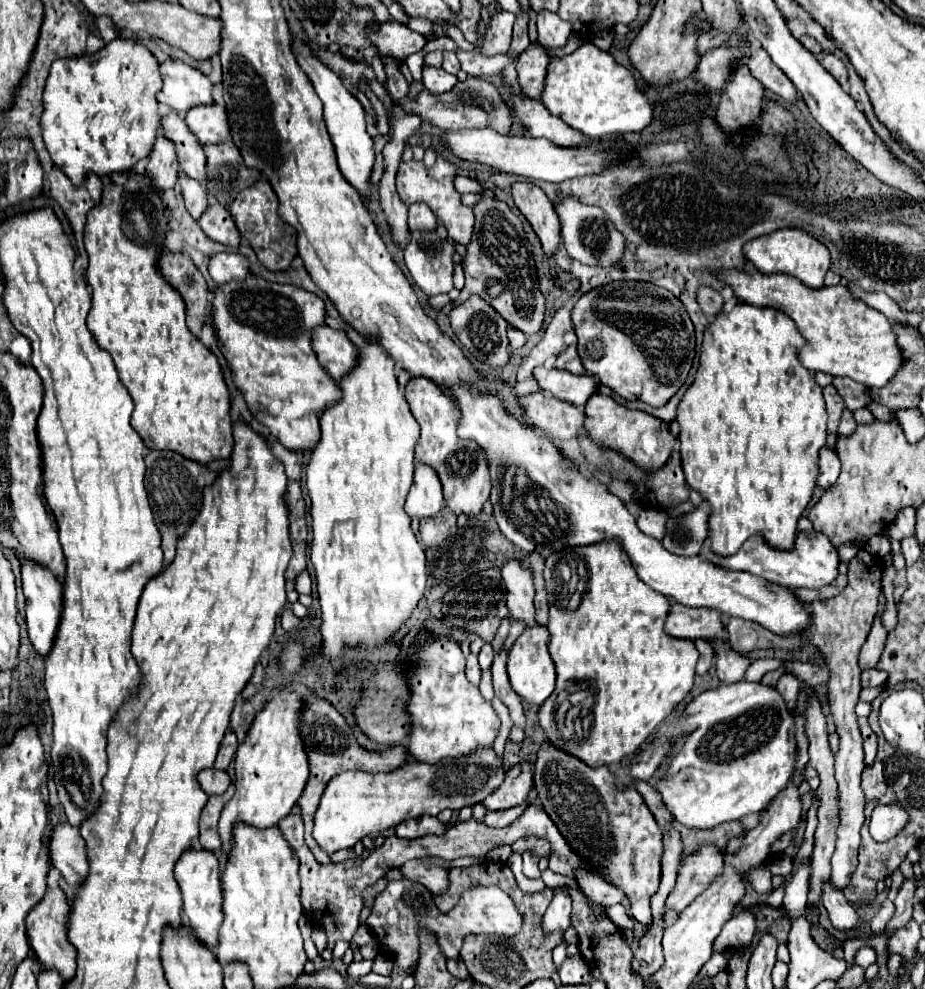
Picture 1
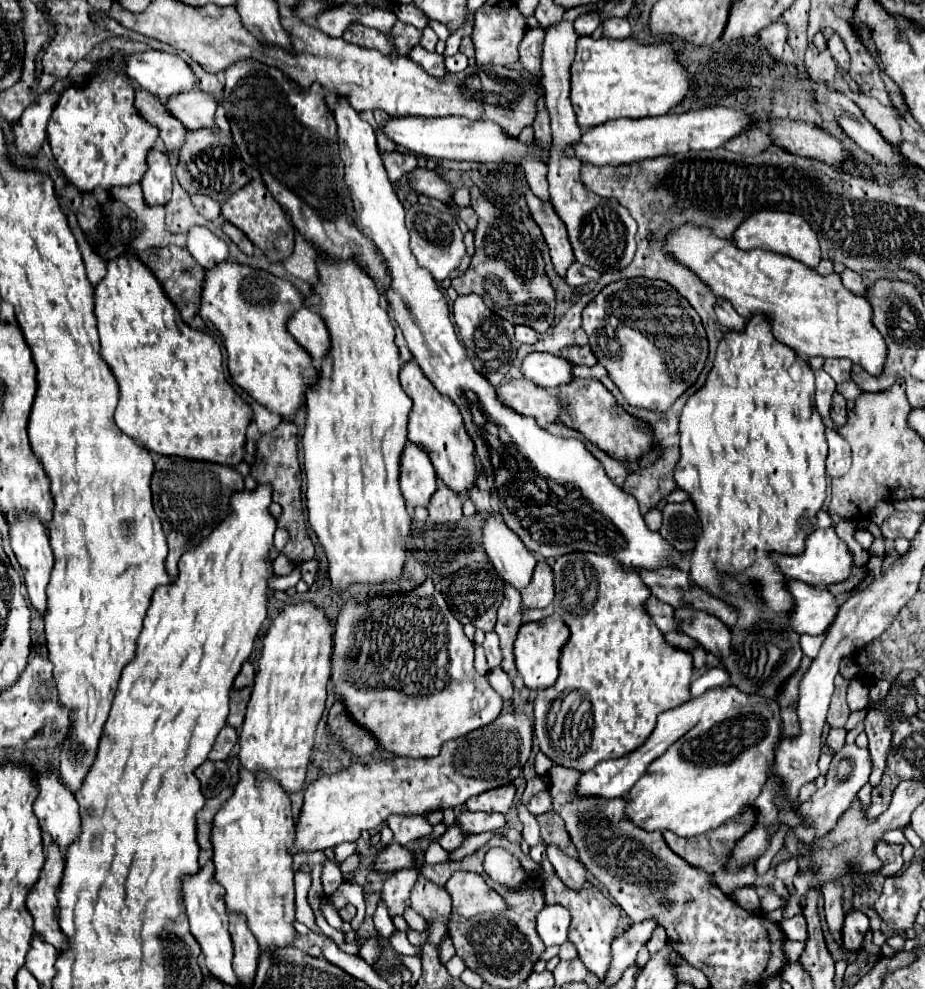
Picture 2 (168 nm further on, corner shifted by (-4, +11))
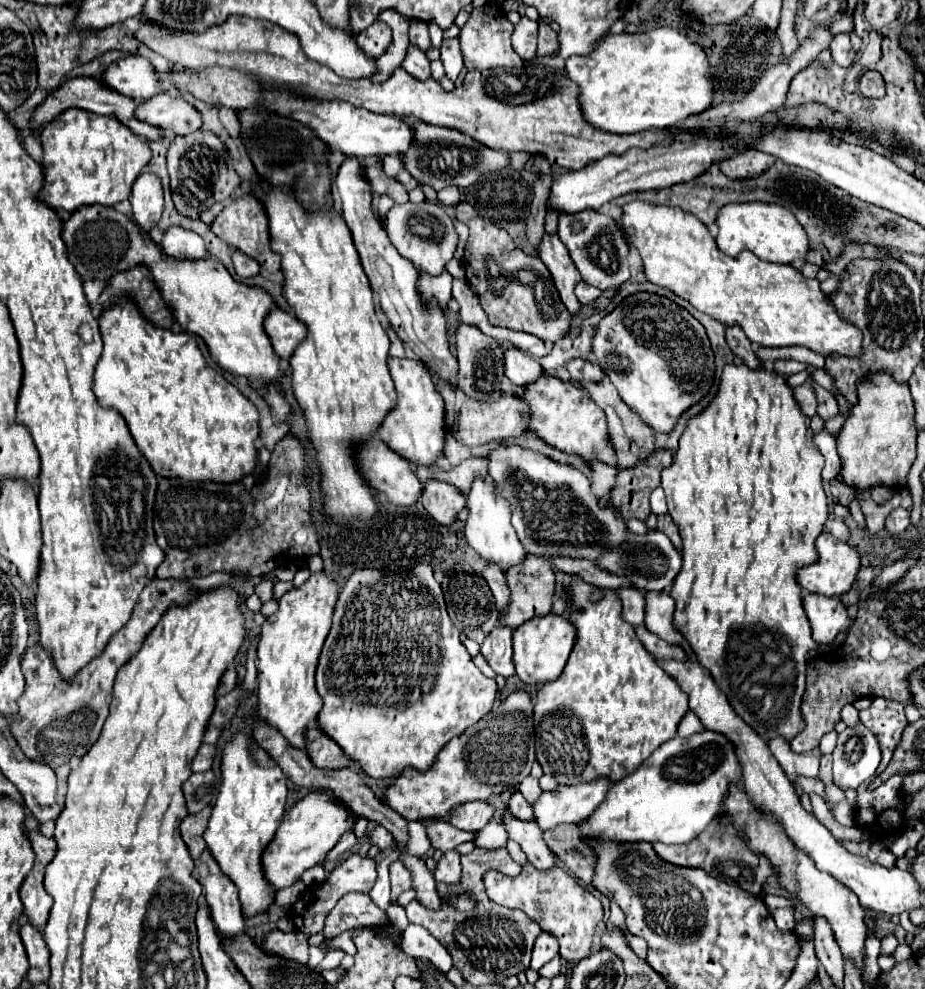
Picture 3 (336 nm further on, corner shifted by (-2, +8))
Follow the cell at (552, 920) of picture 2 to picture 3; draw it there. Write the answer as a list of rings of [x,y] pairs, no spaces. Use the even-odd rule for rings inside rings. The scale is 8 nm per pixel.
[[[540,932],[540,936],[534,942],[534,950],[532,950],[532,962],[530,968],[532,970],[540,970],[548,960],[552,960],[554,956],[558,956],[558,940],[550,934],[550,932]]]

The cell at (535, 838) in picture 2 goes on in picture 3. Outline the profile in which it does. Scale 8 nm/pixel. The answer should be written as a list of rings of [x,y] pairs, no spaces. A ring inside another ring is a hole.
[[[516,790],[508,802],[508,810],[514,818],[522,820],[522,822],[534,822],[534,812],[532,812],[532,806],[526,804],[524,796]]]

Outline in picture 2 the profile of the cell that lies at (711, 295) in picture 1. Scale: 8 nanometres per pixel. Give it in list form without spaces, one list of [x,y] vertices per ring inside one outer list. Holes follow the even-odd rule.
[[[718,301],[716,303],[716,315],[718,315],[718,321],[728,331],[744,331],[744,327],[746,327],[746,319],[740,317],[728,301]]]

